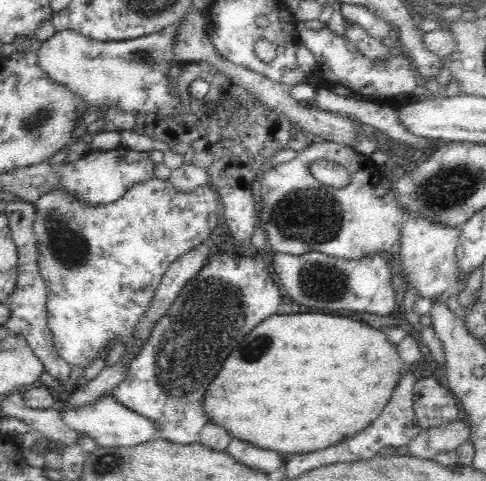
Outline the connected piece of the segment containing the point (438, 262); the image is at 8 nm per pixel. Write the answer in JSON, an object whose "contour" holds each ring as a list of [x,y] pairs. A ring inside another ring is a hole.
{"contour":[[[418,213],[408,215],[400,232],[399,263],[403,274],[407,278],[407,286],[413,284],[417,290],[417,298],[435,298],[454,285],[458,280],[458,261],[456,261],[456,248],[458,248],[461,228],[449,228],[442,224],[435,224]]]}

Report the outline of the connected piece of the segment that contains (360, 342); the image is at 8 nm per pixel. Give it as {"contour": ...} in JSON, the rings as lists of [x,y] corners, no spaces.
{"contour":[[[310,312],[268,316],[240,342],[208,386],[202,407],[209,422],[225,428],[231,438],[284,455],[316,452],[364,430],[388,404],[406,364],[386,332],[358,324],[352,318]]]}

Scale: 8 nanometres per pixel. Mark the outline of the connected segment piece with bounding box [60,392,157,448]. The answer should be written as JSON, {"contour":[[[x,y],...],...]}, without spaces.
{"contour":[[[112,392],[89,405],[66,407],[60,412],[64,424],[79,435],[85,434],[95,439],[97,446],[130,447],[150,441],[156,437],[157,424],[144,415],[138,414],[122,403],[118,403]]]}

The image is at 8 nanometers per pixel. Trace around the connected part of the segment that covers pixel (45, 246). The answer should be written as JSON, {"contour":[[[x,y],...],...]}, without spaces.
{"contour":[[[152,177],[110,204],[88,204],[58,186],[40,196],[34,210],[38,266],[47,288],[48,328],[58,354],[69,365],[85,369],[94,364],[105,345],[114,344],[118,338],[125,345],[132,340],[136,322],[148,310],[169,264],[208,240],[217,227],[218,196],[208,185],[180,192],[169,180]]]}

